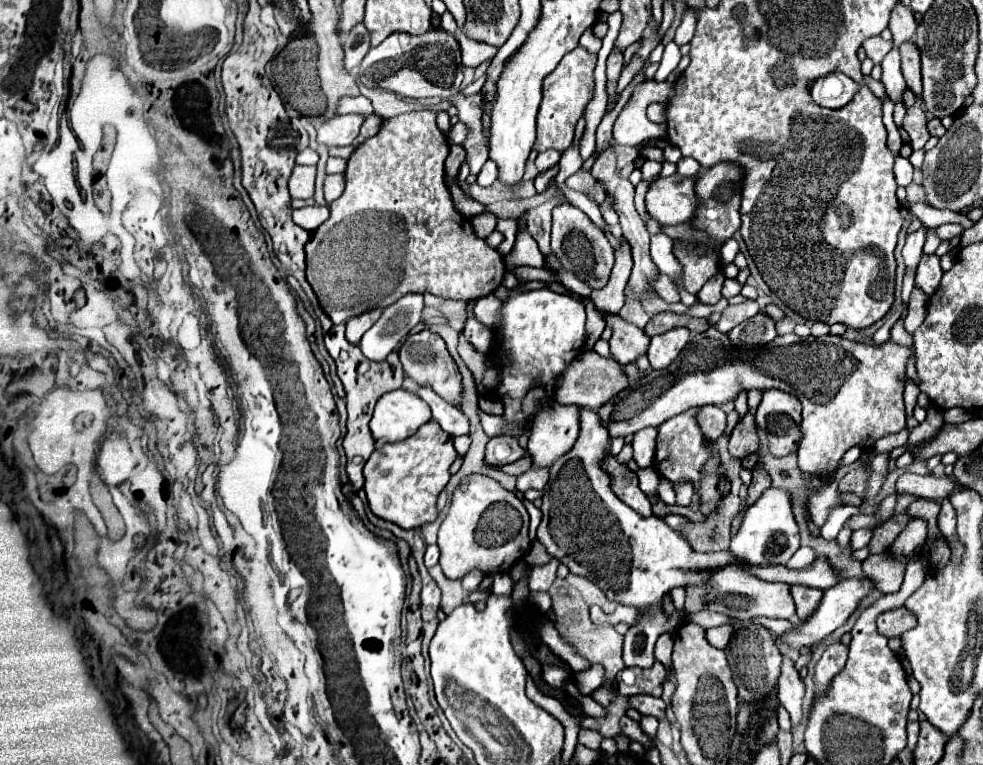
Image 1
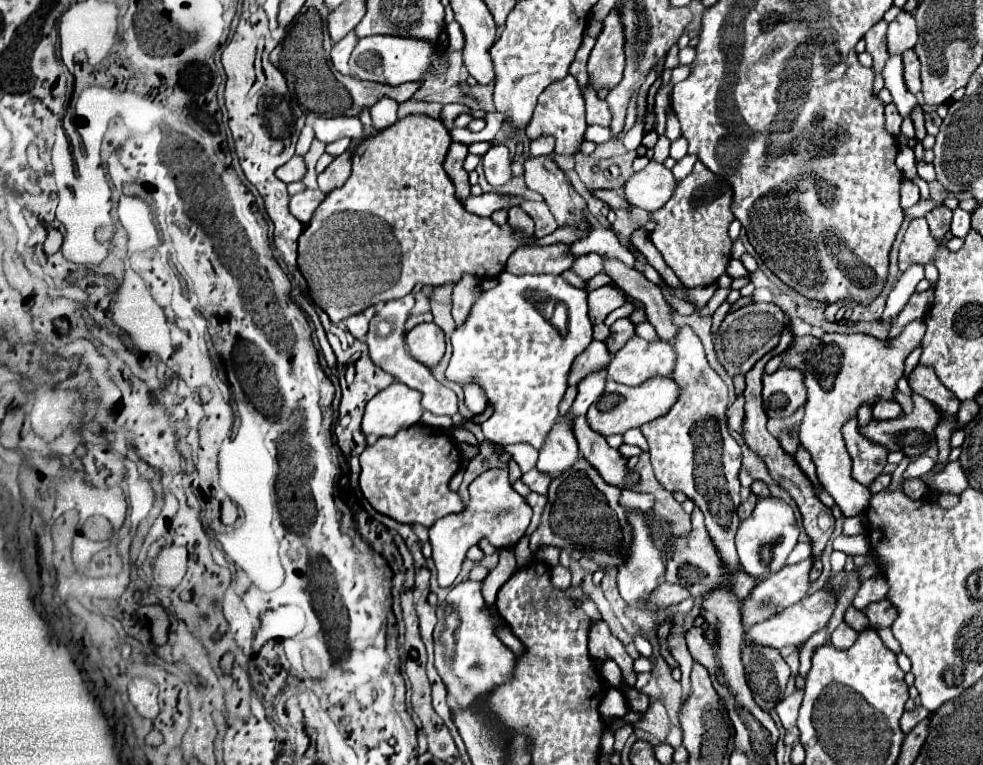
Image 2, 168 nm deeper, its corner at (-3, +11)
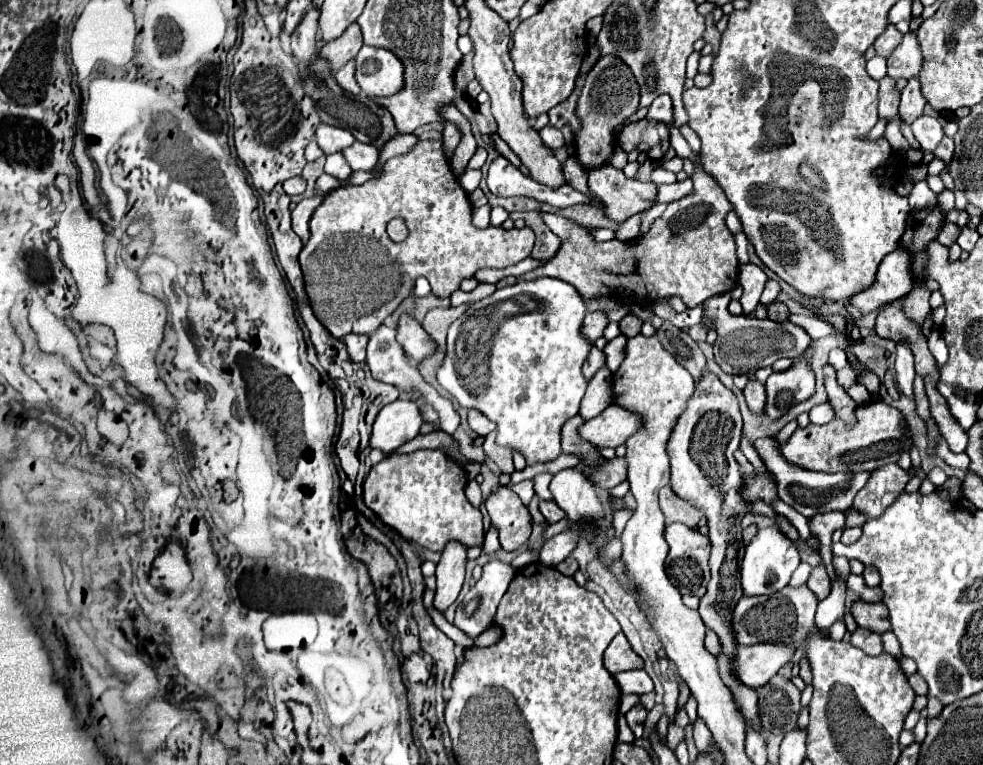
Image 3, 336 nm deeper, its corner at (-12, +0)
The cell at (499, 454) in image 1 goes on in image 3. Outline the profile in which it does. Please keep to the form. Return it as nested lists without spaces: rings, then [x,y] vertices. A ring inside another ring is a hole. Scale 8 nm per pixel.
[[[432,431],[428,435],[414,437],[412,441],[404,443],[402,447],[398,447],[394,453],[410,453],[410,451],[418,451],[418,449],[440,449],[442,445],[444,447],[450,445],[452,451],[458,451],[458,445],[456,445],[456,441],[450,435],[446,435],[442,431]]]

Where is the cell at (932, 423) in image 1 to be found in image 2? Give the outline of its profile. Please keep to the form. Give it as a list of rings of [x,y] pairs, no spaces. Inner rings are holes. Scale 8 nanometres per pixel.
[[[878,400],[872,408],[872,414],[876,420],[889,420],[903,415],[904,412],[897,402]]]

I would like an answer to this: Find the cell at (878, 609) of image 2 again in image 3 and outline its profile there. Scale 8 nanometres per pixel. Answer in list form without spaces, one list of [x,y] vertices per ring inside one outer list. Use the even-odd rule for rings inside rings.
[[[858,599],[856,603],[852,603],[850,613],[858,627],[870,629],[874,633],[886,633],[890,629],[888,609],[884,609],[884,603],[866,603]]]

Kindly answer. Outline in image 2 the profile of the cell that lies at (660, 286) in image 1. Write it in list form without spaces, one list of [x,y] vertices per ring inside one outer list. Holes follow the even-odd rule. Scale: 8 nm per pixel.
[[[665,135],[658,137],[658,141],[654,146],[653,159],[658,163],[664,163],[669,156],[670,141]]]

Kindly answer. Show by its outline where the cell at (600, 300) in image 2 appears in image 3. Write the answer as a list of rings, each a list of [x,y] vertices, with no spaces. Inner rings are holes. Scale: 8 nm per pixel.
[[[602,311],[586,313],[586,317],[584,317],[584,337],[588,337],[588,341],[596,341],[598,337],[602,337],[602,331],[604,331],[606,325],[608,325],[608,317],[604,317]]]

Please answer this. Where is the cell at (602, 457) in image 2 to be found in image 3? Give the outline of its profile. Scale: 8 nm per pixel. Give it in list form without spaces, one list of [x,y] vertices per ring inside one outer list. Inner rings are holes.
[[[580,415],[576,417],[570,417],[570,421],[564,423],[564,429],[562,429],[562,451],[564,453],[576,453],[576,455],[582,455],[582,463],[584,465],[596,465],[596,461],[604,461],[600,457],[600,453],[596,451],[596,447],[592,447],[590,443],[582,441],[580,435],[578,435],[578,427],[584,423],[584,419]]]

